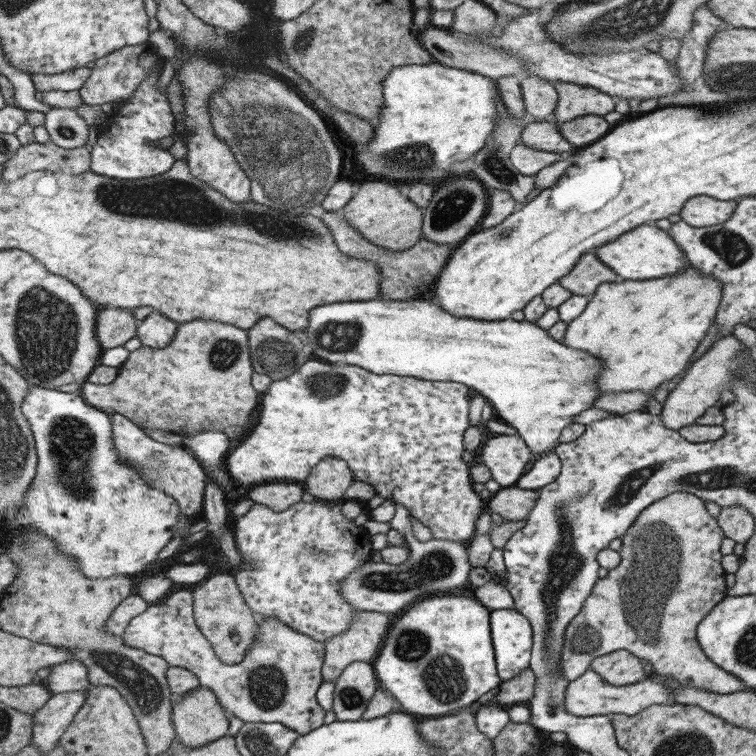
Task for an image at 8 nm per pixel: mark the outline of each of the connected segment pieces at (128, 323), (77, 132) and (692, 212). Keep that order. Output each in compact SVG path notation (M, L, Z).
M99 307L94 319L94 335L101 349L124 346L136 336L137 320L130 310Z
M52 107L44 114L44 127L50 142L65 149L83 147L89 136L88 124L73 108Z
M699 195L686 200L678 215L681 221L692 227L708 227L727 220L735 205L735 200L717 200Z

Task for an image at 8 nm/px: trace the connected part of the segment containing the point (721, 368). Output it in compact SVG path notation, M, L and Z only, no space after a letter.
M727 335L717 339L713 344L695 360L687 370L683 378L668 392L663 401L659 419L665 428L676 431L678 428L694 424L707 408L713 406L719 400L719 394L723 390L730 390L733 375L739 375L741 371L751 371L750 352L744 344L733 335Z

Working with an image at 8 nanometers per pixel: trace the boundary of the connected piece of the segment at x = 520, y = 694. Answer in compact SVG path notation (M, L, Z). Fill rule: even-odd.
M526 668L513 678L501 681L497 694L490 702L507 708L517 703L527 704L532 697L533 689L534 675L530 668Z

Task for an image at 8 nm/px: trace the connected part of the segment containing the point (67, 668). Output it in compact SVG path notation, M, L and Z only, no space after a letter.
M78 660L60 662L49 667L43 684L52 693L77 692L89 686L86 668Z

